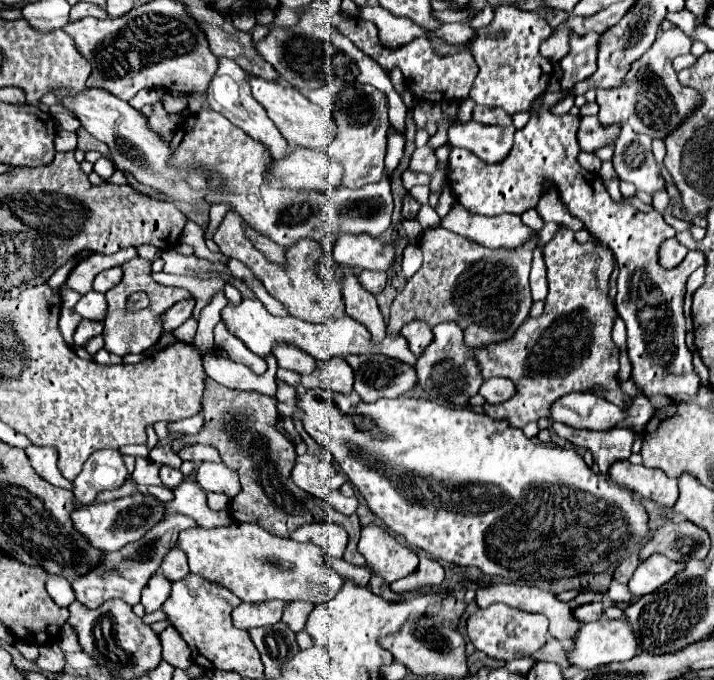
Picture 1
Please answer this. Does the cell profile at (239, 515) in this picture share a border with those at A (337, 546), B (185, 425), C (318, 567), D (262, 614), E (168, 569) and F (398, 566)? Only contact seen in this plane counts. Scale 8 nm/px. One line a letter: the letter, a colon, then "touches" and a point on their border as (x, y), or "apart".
A: touches (326, 521)
B: touches (201, 429)
C: touches (262, 528)
D: apart
E: apart
F: touches (359, 549)

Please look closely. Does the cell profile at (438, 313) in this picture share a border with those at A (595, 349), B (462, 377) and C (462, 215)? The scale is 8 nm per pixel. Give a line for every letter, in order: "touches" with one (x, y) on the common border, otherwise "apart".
A: touches (504, 340)
B: touches (461, 330)
C: touches (483, 245)

